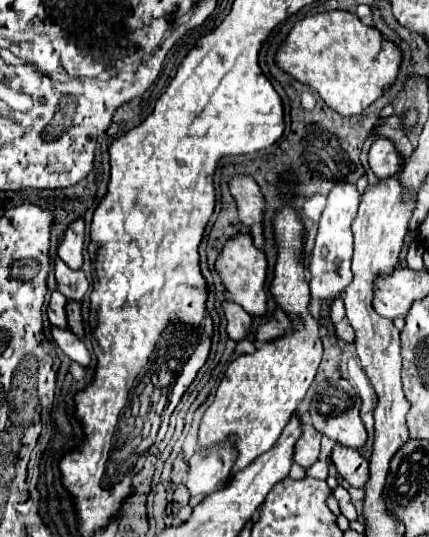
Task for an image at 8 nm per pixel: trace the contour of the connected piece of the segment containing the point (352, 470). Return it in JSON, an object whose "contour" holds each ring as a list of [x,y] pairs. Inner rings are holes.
{"contour":[[[335,444],[331,450],[331,462],[335,464],[337,472],[355,488],[363,488],[367,482],[367,460],[355,448],[347,448]]]}

